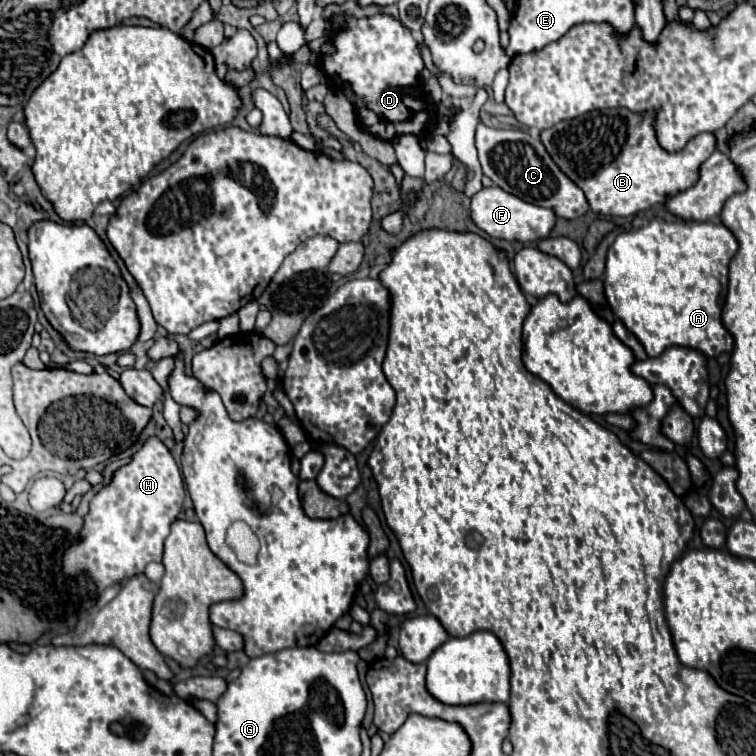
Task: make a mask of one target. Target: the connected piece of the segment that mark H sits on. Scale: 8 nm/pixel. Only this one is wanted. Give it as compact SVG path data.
M157 437L149 439L141 451L135 453L133 461L121 467L113 481L93 497L89 513L85 515L81 541L63 555L65 575L89 573L99 591L103 591L115 581L143 573L147 563L161 561L163 541L183 509L183 499L185 487L175 459Z

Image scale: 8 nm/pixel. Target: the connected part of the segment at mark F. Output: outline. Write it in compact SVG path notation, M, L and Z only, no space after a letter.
M483 187L473 199L471 199L471 217L477 223L479 229L489 233L491 237L497 239L507 239L507 241L519 241L519 243L529 243L529 241L539 241L549 237L557 223L557 215L553 209L545 209L533 203L525 203L523 199L503 191L501 187Z

